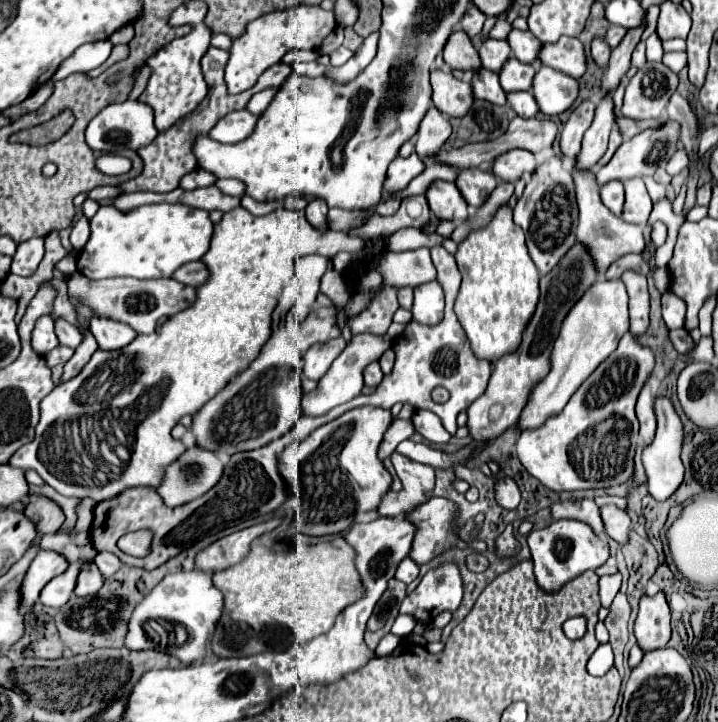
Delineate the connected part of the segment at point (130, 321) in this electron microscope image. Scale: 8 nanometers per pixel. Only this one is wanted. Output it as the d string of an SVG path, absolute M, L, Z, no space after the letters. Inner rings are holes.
M79 271L71 273L67 279L69 297L77 299L83 307L89 307L93 311L93 317L107 317L117 319L121 323L127 323L137 333L153 333L163 317L177 315L179 311L185 311L197 301L197 289L183 285L175 279L131 279L131 277L115 277L115 279L85 279Z

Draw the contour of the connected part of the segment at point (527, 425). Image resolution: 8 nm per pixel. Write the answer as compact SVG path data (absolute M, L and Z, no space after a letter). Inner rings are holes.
M595 281L583 297L569 309L565 315L559 335L553 343L549 357L549 373L531 389L529 399L521 411L517 421L519 431L537 429L549 417L555 417L563 411L571 395L579 389L579 385L603 363L617 347L619 339L629 331L629 309L627 309L627 291L621 281Z

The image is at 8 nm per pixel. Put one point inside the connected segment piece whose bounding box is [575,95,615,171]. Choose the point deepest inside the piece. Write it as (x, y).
(594, 145)

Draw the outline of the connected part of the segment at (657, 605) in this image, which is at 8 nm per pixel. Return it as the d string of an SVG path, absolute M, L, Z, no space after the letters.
M665 593L649 597L643 595L639 601L639 615L635 619L635 637L643 651L665 647L671 637L671 613Z

